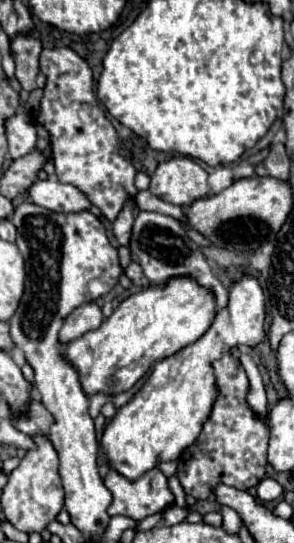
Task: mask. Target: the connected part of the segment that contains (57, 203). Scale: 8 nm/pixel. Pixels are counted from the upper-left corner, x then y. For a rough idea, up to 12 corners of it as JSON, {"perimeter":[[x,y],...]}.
{"perimeter":[[51,179],[35,181],[27,201],[59,213],[91,207],[79,189]]}

